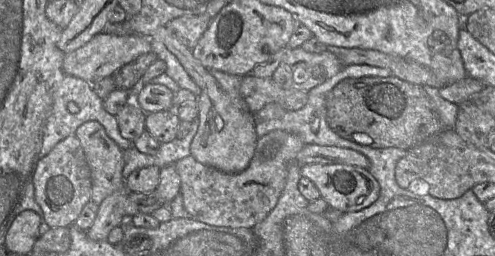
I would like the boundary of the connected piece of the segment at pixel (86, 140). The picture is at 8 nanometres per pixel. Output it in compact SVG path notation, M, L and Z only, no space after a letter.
M97 121L79 126L74 134L84 151L91 172L91 201L100 205L112 193L125 188L123 150Z

